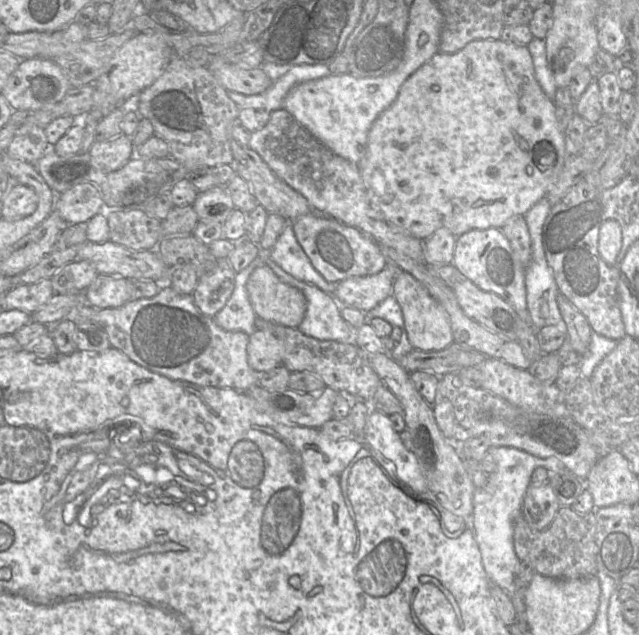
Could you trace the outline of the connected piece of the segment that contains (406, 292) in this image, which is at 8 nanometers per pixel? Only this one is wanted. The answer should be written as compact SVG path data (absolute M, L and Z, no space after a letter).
M397 269L392 295L401 307L407 337L413 350L437 351L446 348L454 341L449 314L430 295L427 288L411 274Z

